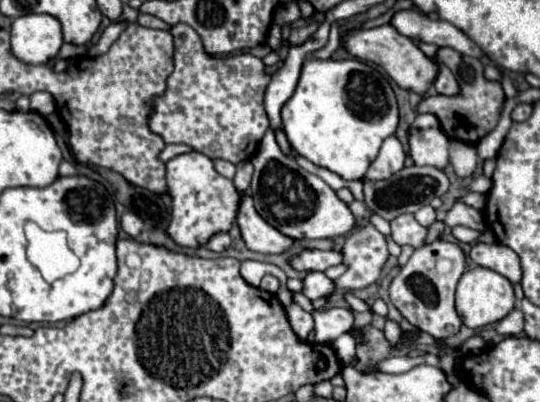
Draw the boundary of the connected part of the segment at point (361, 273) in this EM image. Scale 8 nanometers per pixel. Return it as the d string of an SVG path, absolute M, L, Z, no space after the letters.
M353 201L349 205L349 209L355 215L355 231L345 239L345 244L341 250L347 271L335 283L337 283L339 289L345 289L345 291L361 291L361 289L379 281L379 275L381 275L381 271L383 271L383 267L389 259L389 251L387 251L385 235L379 233L371 223L373 211L363 201Z

